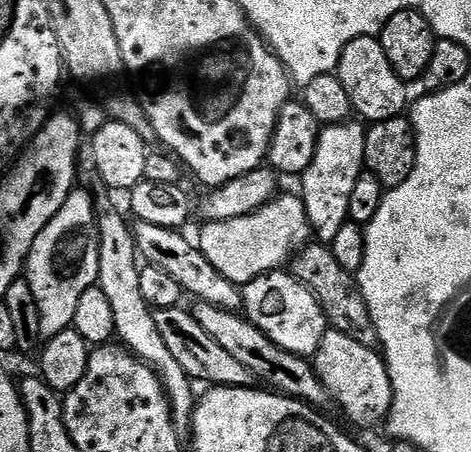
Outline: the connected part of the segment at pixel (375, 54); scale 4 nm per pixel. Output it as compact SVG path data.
M378 36L358 37L343 48L337 75L341 83L345 83L345 91L349 91L352 110L356 114L360 113L358 116L364 122L374 123L393 119L408 108L408 86L393 71L389 63L389 55L385 55Z

